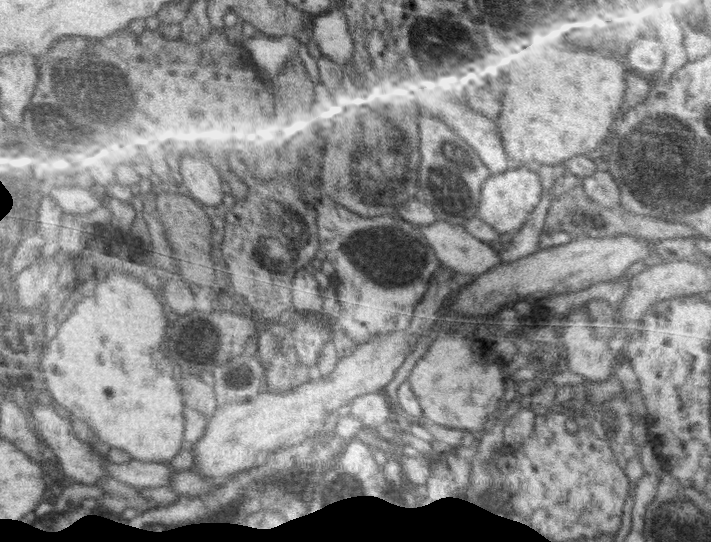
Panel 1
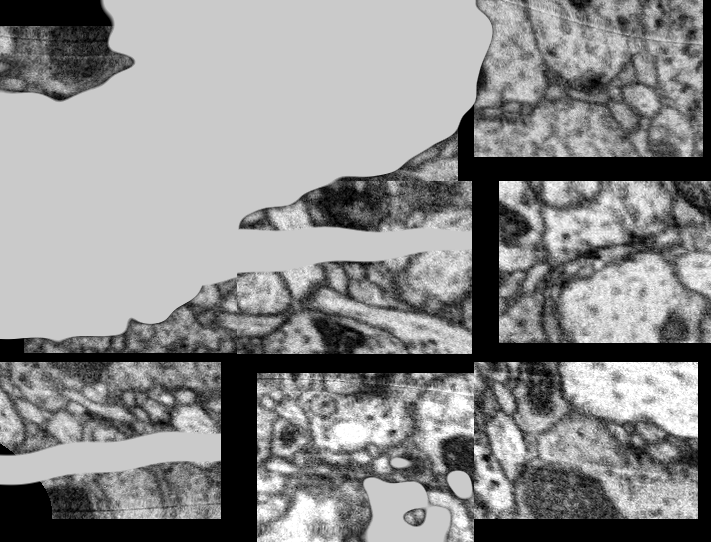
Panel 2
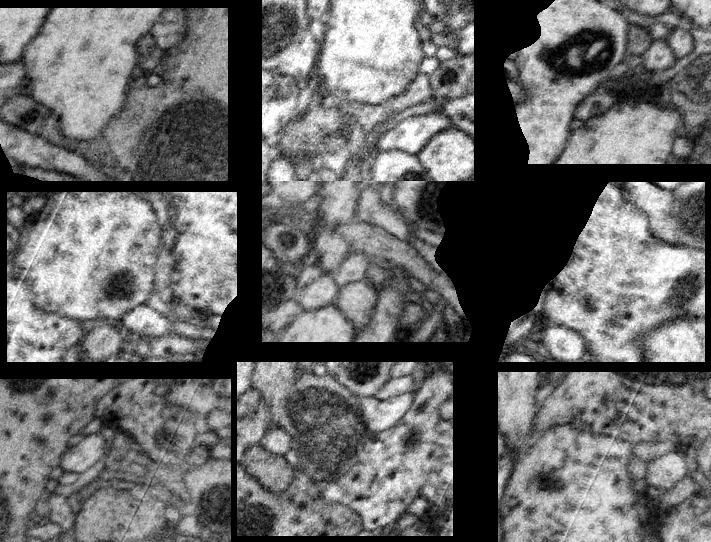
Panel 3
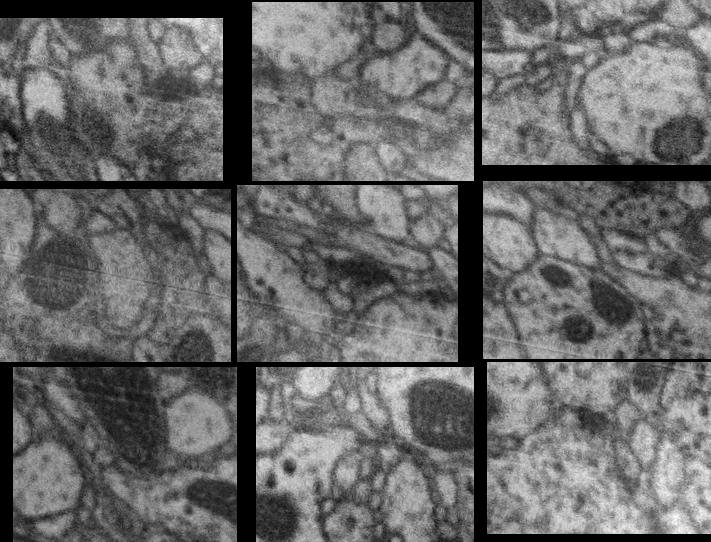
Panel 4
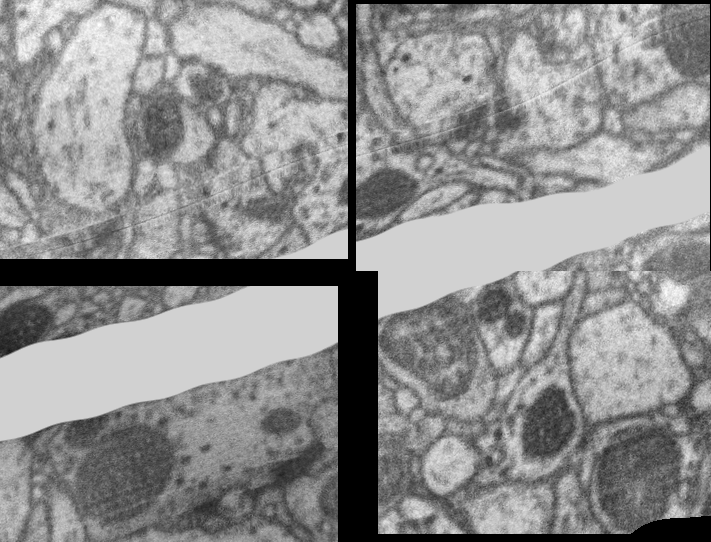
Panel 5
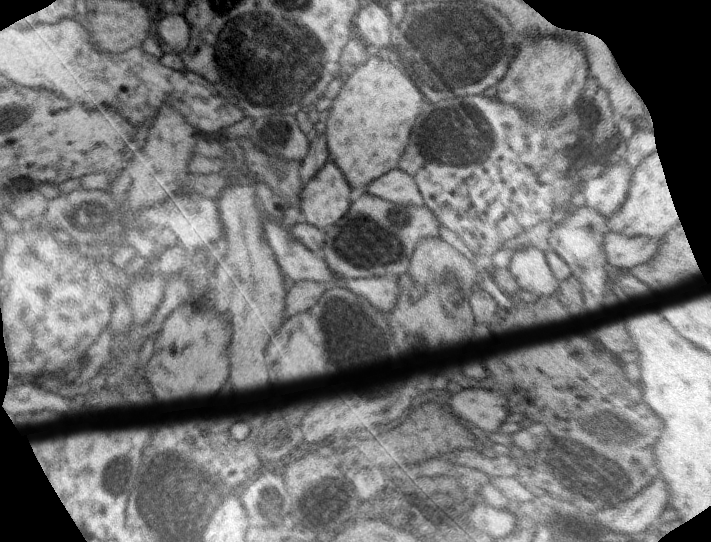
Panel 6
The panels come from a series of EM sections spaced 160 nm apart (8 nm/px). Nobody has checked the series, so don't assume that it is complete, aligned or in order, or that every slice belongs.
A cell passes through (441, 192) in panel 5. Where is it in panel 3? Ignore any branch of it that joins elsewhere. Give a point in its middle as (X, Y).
(377, 414)

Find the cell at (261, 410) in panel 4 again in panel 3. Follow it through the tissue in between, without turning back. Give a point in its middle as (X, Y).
(324, 291)

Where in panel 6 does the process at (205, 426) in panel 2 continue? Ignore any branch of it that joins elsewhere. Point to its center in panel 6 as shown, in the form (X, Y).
(486, 408)

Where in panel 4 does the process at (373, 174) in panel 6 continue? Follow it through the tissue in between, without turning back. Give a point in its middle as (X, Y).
(649, 102)

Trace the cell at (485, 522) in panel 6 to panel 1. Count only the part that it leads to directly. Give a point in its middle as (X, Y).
(73, 199)

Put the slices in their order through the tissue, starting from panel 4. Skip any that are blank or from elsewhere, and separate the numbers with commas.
4, 2, 3, 5, 1, 6

